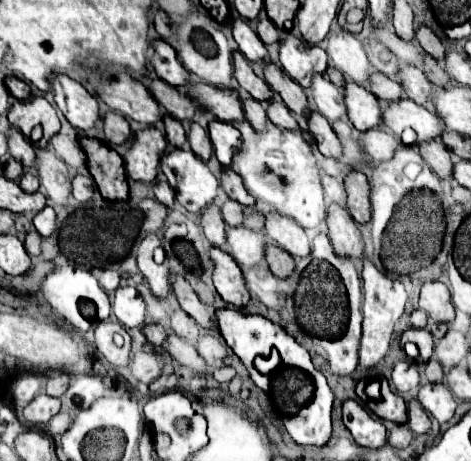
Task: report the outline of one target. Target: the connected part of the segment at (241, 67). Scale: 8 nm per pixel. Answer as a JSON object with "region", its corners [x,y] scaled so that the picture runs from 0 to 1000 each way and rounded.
{"region":[[[507,108],[495,113],[495,143],[499,143],[499,174],[507,178],[507,187],[516,195],[524,195],[529,204],[541,204],[541,200],[571,200],[575,191],[563,182],[563,174],[554,174],[533,139],[524,134],[524,126],[516,126],[516,117],[507,117]]]}

